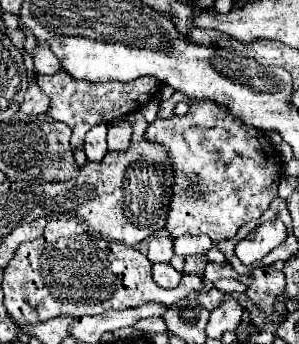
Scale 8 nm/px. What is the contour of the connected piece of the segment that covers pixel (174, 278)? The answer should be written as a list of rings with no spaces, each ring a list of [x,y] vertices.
[[[154,264],[152,266],[152,280],[160,288],[176,288],[180,278],[182,278],[182,274],[178,270],[174,270],[170,264]]]

